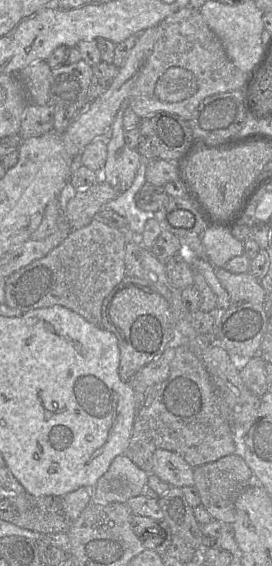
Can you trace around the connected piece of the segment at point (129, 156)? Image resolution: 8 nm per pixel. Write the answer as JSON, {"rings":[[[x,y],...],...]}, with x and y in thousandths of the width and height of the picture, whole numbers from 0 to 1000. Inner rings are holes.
{"rings":[[[456,178],[408,219],[412,240],[390,251],[393,279],[371,299],[371,320],[438,341],[482,329],[522,281],[504,263],[474,261],[456,251],[452,203],[467,189],[471,178]]]}

